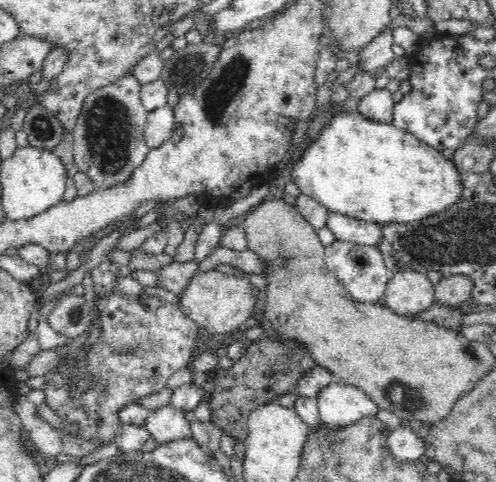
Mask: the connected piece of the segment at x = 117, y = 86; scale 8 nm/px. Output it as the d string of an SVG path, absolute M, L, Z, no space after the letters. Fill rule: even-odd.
M133 74L96 90L93 94L90 94L89 98L86 98L84 106L82 106L82 113L78 116L77 126L72 133L74 137L73 153L79 171L85 173L93 182L93 192L106 190L106 188L112 188L118 183L130 180L133 172L139 166L142 166L151 150L144 137L148 114L149 112L142 103L141 85Z

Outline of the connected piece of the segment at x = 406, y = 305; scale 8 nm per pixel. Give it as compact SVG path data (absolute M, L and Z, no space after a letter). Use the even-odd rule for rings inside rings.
M403 268L389 277L382 299L392 312L412 316L435 302L435 286L426 273Z

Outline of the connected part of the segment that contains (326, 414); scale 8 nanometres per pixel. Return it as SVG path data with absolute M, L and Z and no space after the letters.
M339 380L320 390L317 401L321 424L327 430L352 426L378 412L378 407L361 390Z

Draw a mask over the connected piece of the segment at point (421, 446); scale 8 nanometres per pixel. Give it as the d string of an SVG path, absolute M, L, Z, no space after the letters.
M411 425L399 426L387 438L390 454L400 462L414 462L425 453L425 439Z

